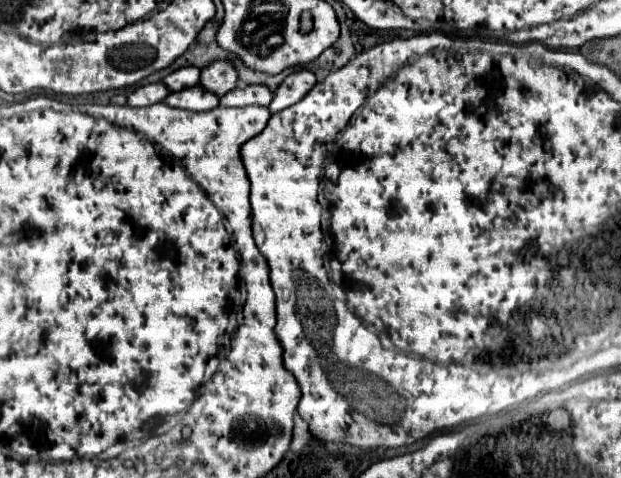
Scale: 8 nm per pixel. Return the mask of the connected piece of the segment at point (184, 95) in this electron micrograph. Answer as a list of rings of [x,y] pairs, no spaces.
[[[200,85],[196,87],[188,87],[182,89],[178,93],[170,93],[164,99],[166,105],[176,107],[176,109],[188,109],[188,111],[212,111],[214,107],[218,107],[218,97],[206,89],[202,89]]]

